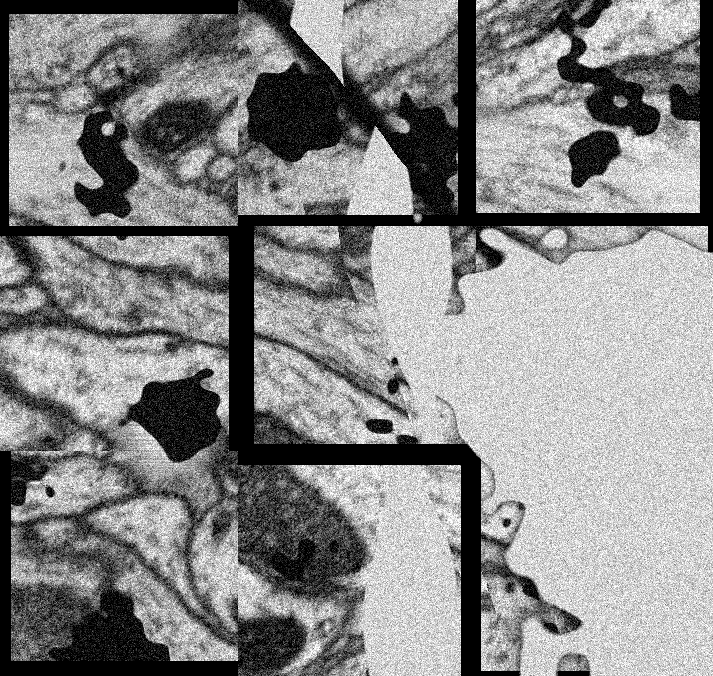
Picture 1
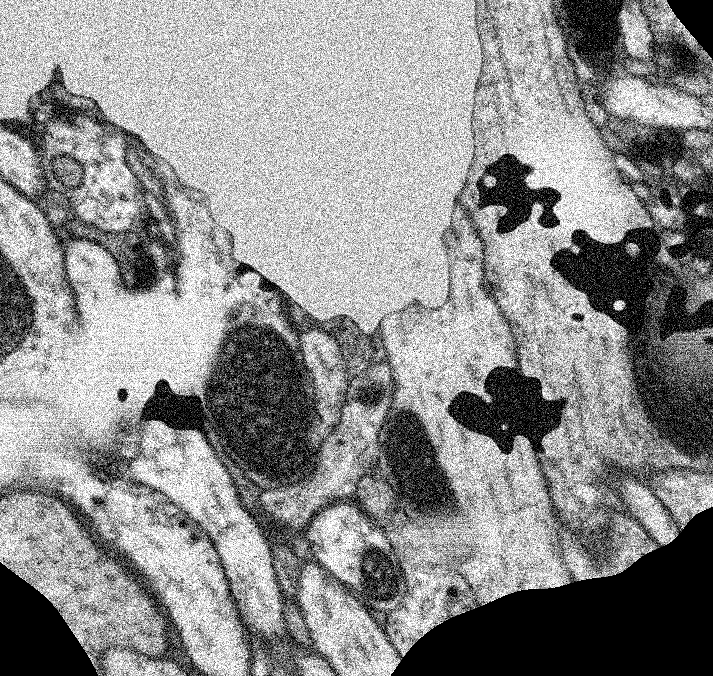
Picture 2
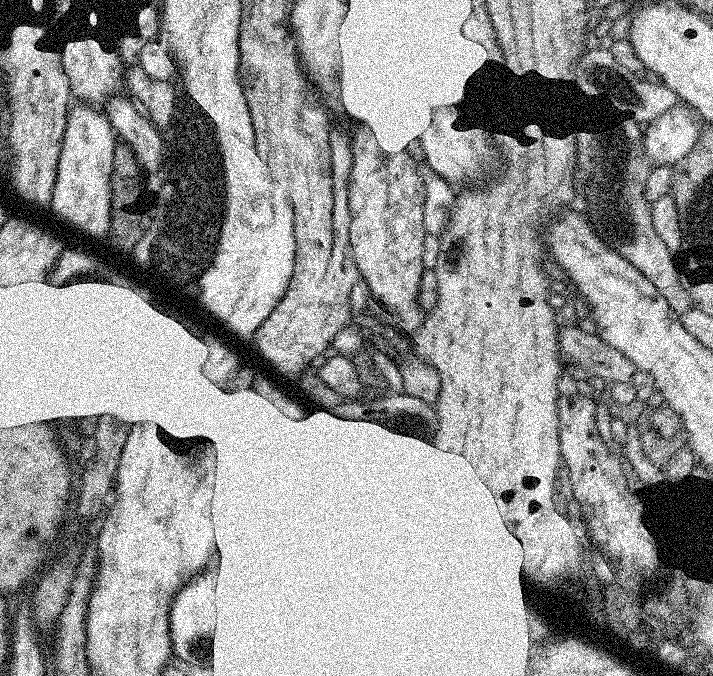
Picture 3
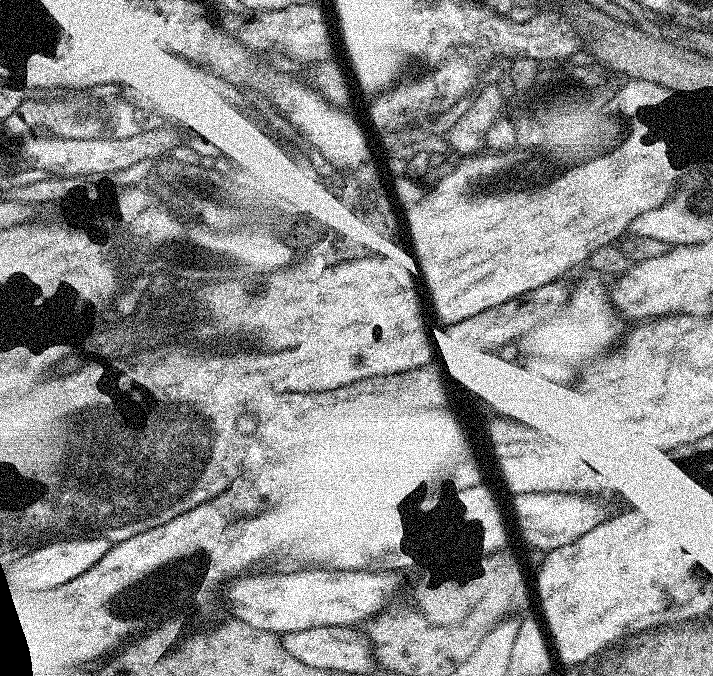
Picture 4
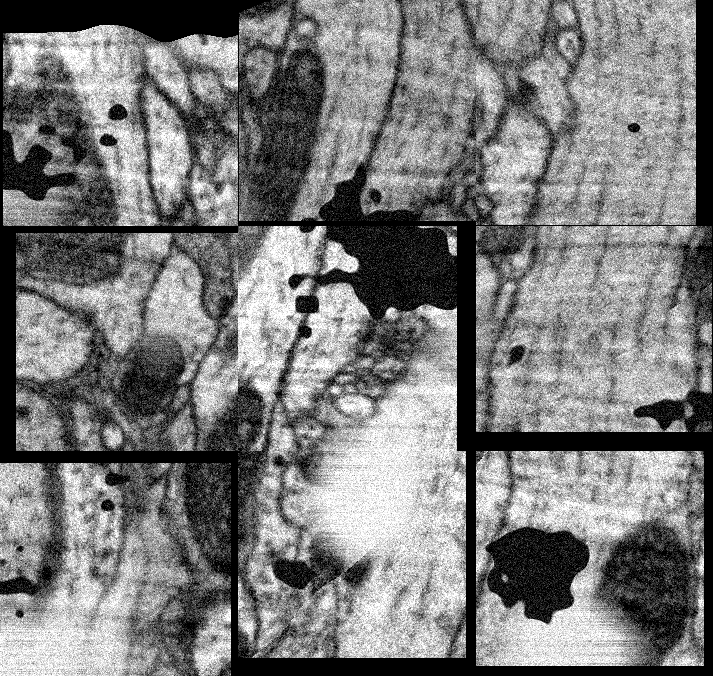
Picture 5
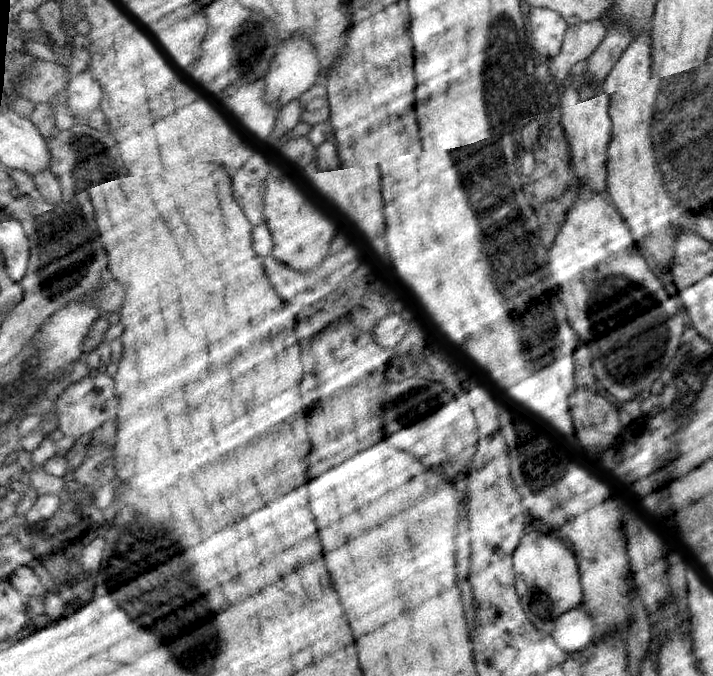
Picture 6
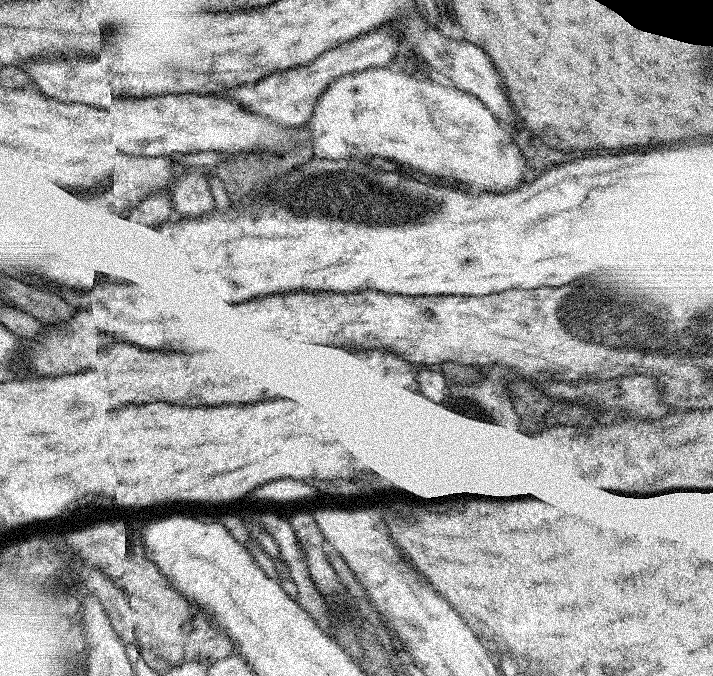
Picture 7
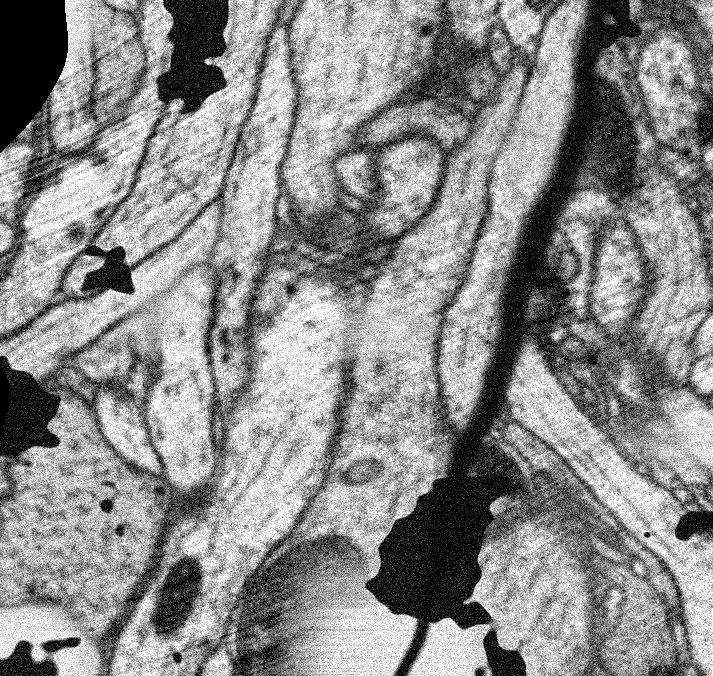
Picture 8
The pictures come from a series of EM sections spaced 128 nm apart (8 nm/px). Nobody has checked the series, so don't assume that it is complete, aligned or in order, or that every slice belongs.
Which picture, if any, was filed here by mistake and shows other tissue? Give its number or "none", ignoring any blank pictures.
none

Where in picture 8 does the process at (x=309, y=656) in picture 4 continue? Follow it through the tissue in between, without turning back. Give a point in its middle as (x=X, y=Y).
(x=123, y=424)

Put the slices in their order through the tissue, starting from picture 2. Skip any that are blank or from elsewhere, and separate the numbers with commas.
2, 5, 6, 3, 1, 7, 8, 4

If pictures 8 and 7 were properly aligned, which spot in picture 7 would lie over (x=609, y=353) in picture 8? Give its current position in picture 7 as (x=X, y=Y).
(x=265, y=566)

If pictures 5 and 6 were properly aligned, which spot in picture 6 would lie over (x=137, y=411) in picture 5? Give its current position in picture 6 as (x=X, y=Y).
(x=635, y=366)

